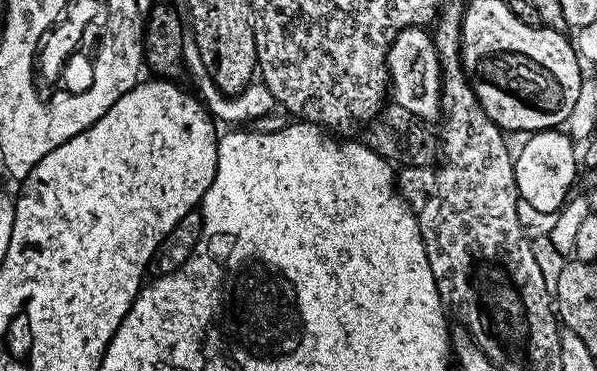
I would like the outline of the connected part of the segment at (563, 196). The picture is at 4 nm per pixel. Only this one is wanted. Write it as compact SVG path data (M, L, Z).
M544 130L528 135L527 140L523 144L523 149L520 150L519 156L514 157L515 161L515 181L517 182L517 191L519 199L524 205L527 204L535 212L551 212L550 214L558 213L559 209L567 203L572 195L571 183L575 180L575 149L570 136L563 130Z

